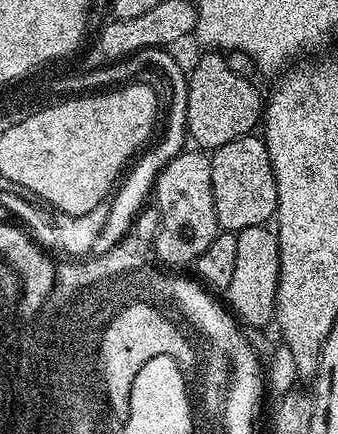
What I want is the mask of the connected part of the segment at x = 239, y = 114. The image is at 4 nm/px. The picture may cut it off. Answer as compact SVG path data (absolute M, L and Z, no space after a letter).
M210 50L198 60L198 65L189 69L187 82L188 86L188 112L187 112L187 130L189 139L194 140L199 149L213 150L232 142L241 136L251 135L259 127L264 111L263 93L258 93L258 88L254 85L253 79L246 79L235 71L230 70L226 65L225 55L217 51Z

